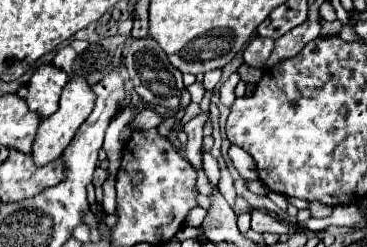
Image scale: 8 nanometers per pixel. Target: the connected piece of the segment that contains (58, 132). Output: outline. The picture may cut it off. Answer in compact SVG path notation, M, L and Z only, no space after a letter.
M71 77L69 83L63 87L57 113L53 113L51 117L43 119L39 129L37 129L35 143L33 143L33 161L37 165L47 165L47 163L55 161L63 153L63 149L71 143L71 139L75 137L79 125L83 125L83 121L91 115L93 105L95 105L95 91L93 91L93 87L89 83L85 83L83 77Z

